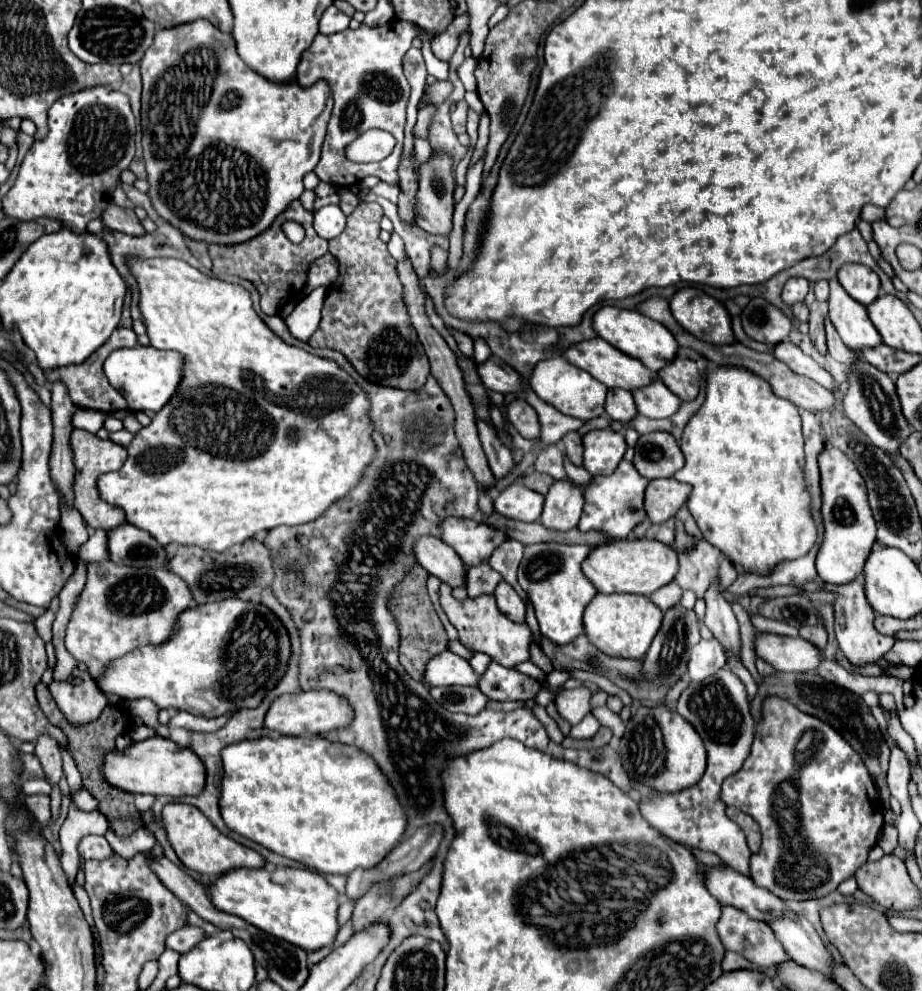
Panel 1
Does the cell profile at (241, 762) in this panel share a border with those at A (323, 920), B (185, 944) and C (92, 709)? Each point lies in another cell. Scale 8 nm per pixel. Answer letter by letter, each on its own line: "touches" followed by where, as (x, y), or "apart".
A: touches (312, 869)
B: apart
C: apart

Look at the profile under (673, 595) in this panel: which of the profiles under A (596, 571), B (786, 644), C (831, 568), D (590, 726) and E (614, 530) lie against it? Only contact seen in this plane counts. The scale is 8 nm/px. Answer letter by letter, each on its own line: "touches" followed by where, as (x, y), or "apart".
A: touches (661, 586)
B: apart
C: apart
D: apart
E: apart

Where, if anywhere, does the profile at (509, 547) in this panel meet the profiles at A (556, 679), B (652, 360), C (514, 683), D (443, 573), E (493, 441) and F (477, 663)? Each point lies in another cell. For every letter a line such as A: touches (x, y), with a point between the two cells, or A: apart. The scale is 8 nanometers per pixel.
A: apart
B: apart
C: apart
D: apart
E: apart
F: apart

